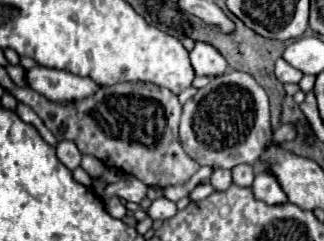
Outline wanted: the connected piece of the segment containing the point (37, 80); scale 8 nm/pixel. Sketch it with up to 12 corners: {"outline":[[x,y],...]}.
{"outline":[[30,68],[26,82],[54,102],[82,100],[94,80],[66,70]]}

